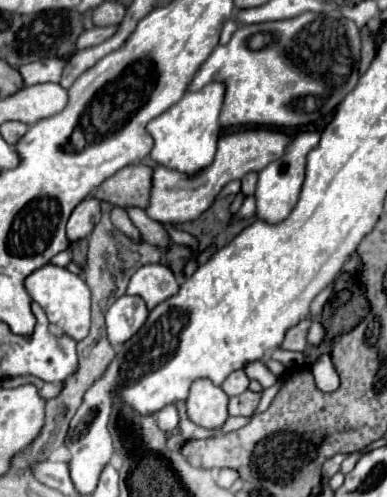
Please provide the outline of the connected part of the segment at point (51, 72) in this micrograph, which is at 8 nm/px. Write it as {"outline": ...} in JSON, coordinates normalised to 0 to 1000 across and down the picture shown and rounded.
{"outline":[[[171,113],[165,117],[119,117],[119,121],[62,129],[47,141],[52,141],[67,173],[88,173],[103,165],[155,165],[171,125],[176,125]]]}

